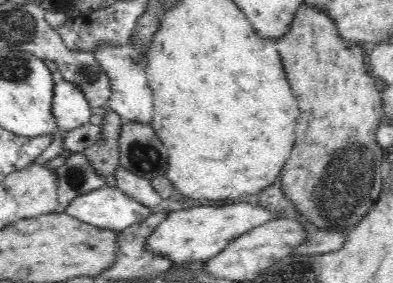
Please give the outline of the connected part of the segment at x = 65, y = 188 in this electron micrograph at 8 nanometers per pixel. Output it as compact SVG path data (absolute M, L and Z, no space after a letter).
M84 152L67 153L66 162L55 169L58 176L59 211L70 207L70 203L90 191L104 188L105 179L102 178L96 168L92 168Z

